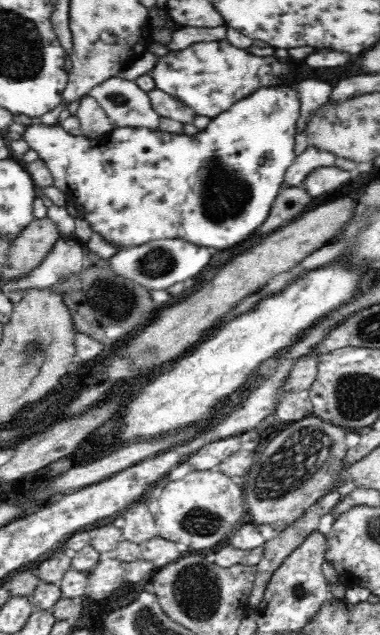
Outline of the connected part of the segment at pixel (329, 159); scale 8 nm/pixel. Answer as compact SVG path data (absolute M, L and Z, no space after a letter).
M309 144L304 152L295 157L292 166L289 166L285 174L285 184L301 185L307 174L317 168L334 166L337 157L333 151L325 151L325 149L319 149L317 145Z

